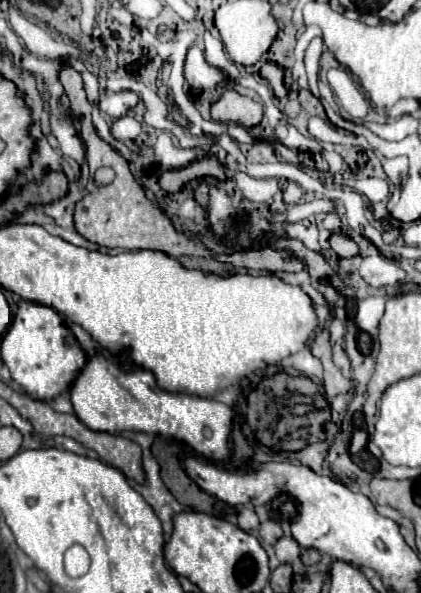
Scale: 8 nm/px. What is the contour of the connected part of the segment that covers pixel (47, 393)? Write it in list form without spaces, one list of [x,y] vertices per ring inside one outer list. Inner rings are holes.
[[[19,300],[17,314],[1,342],[1,360],[9,368],[11,378],[37,400],[55,398],[73,382],[73,378],[85,364],[83,348],[69,346],[67,334],[69,330],[59,312],[37,302]]]

